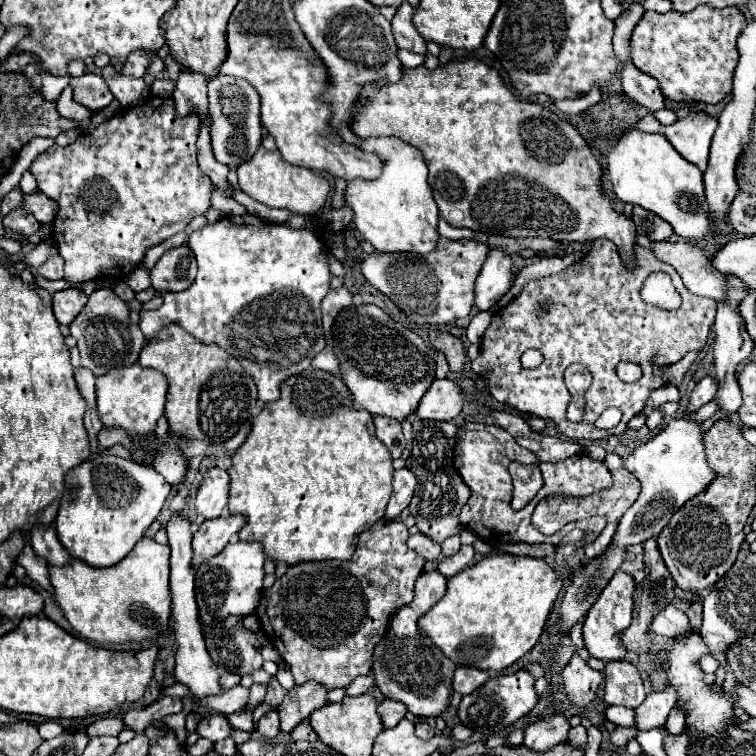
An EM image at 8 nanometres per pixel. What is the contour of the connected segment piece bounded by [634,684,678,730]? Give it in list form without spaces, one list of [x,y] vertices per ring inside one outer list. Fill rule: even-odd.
[[[664,686],[662,692],[650,692],[646,696],[646,700],[636,708],[634,720],[636,720],[636,728],[638,730],[650,730],[656,726],[666,726],[666,716],[670,712],[670,708],[676,704],[678,694],[676,690],[668,686]]]

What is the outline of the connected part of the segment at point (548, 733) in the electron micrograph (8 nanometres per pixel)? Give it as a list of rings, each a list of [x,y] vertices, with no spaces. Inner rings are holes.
[[[548,714],[538,718],[536,722],[530,724],[530,728],[524,730],[524,746],[532,748],[532,750],[546,750],[552,748],[558,742],[564,742],[568,738],[568,730],[570,730],[570,722],[566,716],[562,714]]]

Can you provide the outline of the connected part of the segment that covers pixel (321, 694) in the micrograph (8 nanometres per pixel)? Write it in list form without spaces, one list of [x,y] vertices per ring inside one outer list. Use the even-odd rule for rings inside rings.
[[[312,680],[294,686],[282,700],[282,704],[276,708],[280,714],[280,728],[282,732],[292,732],[302,720],[306,720],[314,710],[322,708],[326,704],[326,690],[320,684],[314,684]]]

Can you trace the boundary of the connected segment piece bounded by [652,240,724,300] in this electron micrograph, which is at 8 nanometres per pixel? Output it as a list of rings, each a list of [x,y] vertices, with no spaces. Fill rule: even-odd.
[[[666,240],[654,242],[652,252],[658,260],[676,268],[690,292],[708,296],[712,300],[724,298],[724,276],[716,268],[712,268],[710,258],[706,258],[700,246]]]

